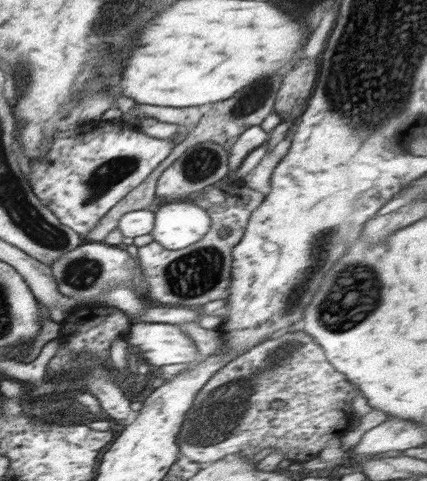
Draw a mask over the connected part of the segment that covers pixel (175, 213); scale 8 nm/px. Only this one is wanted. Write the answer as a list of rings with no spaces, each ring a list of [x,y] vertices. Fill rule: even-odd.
[[[191,200],[164,202],[154,214],[153,239],[170,252],[202,240],[213,223],[209,212]]]

